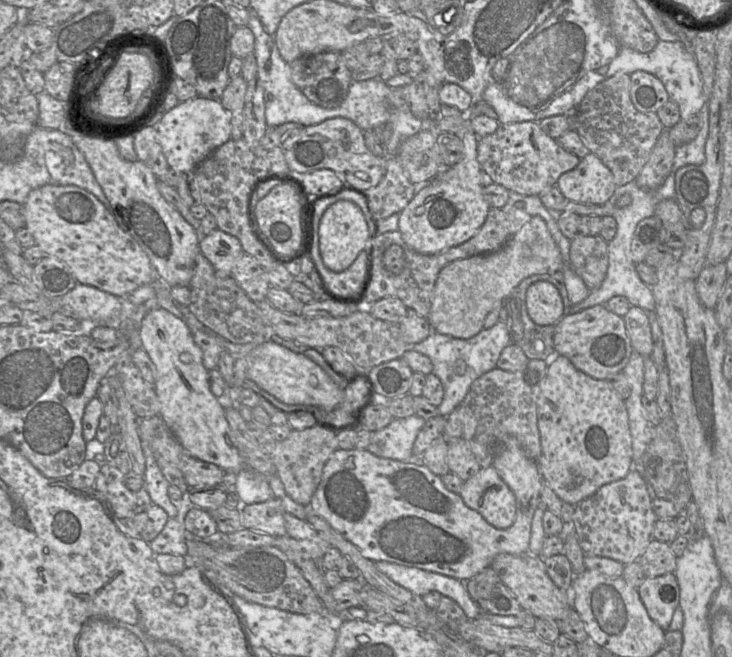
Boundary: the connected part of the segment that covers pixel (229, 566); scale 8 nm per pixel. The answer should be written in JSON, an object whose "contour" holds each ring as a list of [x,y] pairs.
{"contour":[[[186,532],[186,545],[187,555],[184,557],[188,557],[188,567],[195,567],[200,570],[209,581],[216,584],[228,595],[232,593],[251,603],[297,614],[325,612],[322,602],[311,584],[287,555],[277,547],[228,547],[223,543],[210,543],[210,540],[202,540],[190,532]]]}

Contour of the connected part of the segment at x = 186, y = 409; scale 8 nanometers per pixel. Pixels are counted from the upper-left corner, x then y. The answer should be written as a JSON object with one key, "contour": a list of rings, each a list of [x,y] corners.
{"contour":[[[157,306],[143,317],[139,331],[142,349],[156,367],[153,386],[160,402],[159,415],[185,451],[225,472],[237,474],[245,469],[243,459],[229,438],[225,409],[211,392],[209,371],[203,365],[202,351],[184,320]]]}

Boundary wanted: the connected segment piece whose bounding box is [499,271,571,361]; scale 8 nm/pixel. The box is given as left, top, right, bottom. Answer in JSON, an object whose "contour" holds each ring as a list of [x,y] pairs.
{"contour":[[[554,271],[544,274],[535,274],[522,280],[519,285],[515,287],[512,292],[505,298],[503,302],[503,308],[500,312],[499,321],[505,322],[507,326],[511,341],[510,345],[519,347],[528,359],[549,361],[556,354],[553,344],[555,325],[537,325],[530,318],[526,307],[527,289],[531,284],[537,281],[548,281],[558,287],[567,314],[567,310],[569,309],[569,307],[571,307],[571,303],[564,284],[563,273],[562,271]]]}

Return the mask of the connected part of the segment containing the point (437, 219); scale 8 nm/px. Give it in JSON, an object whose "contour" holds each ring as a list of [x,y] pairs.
{"contour":[[[473,130],[454,133],[463,142],[462,159],[444,169],[421,188],[399,213],[398,231],[414,251],[433,255],[472,238],[484,224],[491,206],[484,197],[487,178],[477,160],[479,137]]]}

